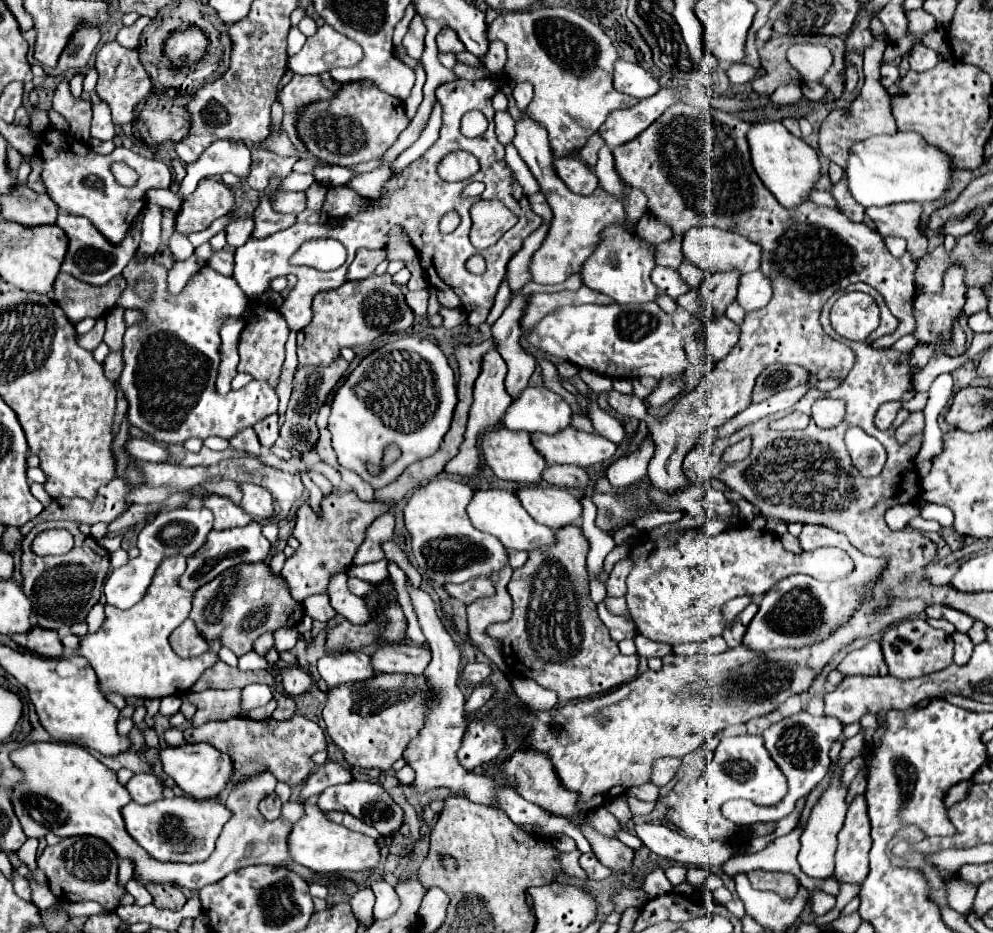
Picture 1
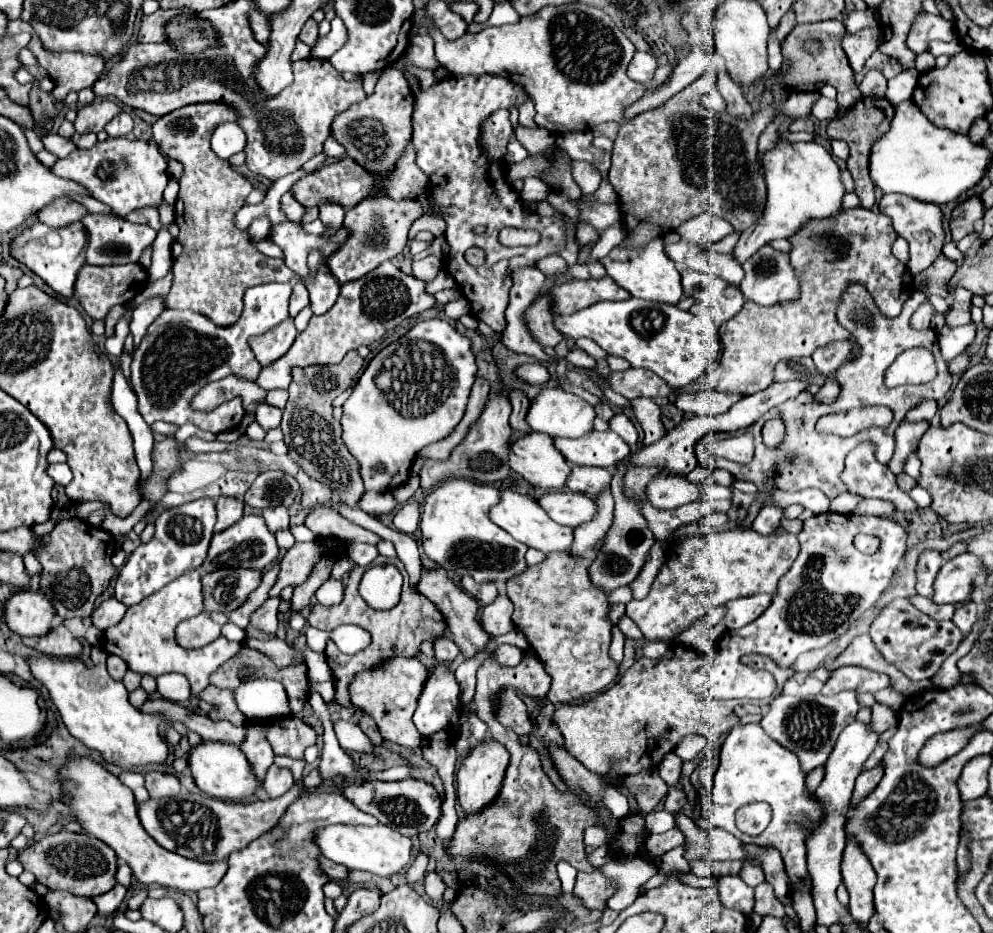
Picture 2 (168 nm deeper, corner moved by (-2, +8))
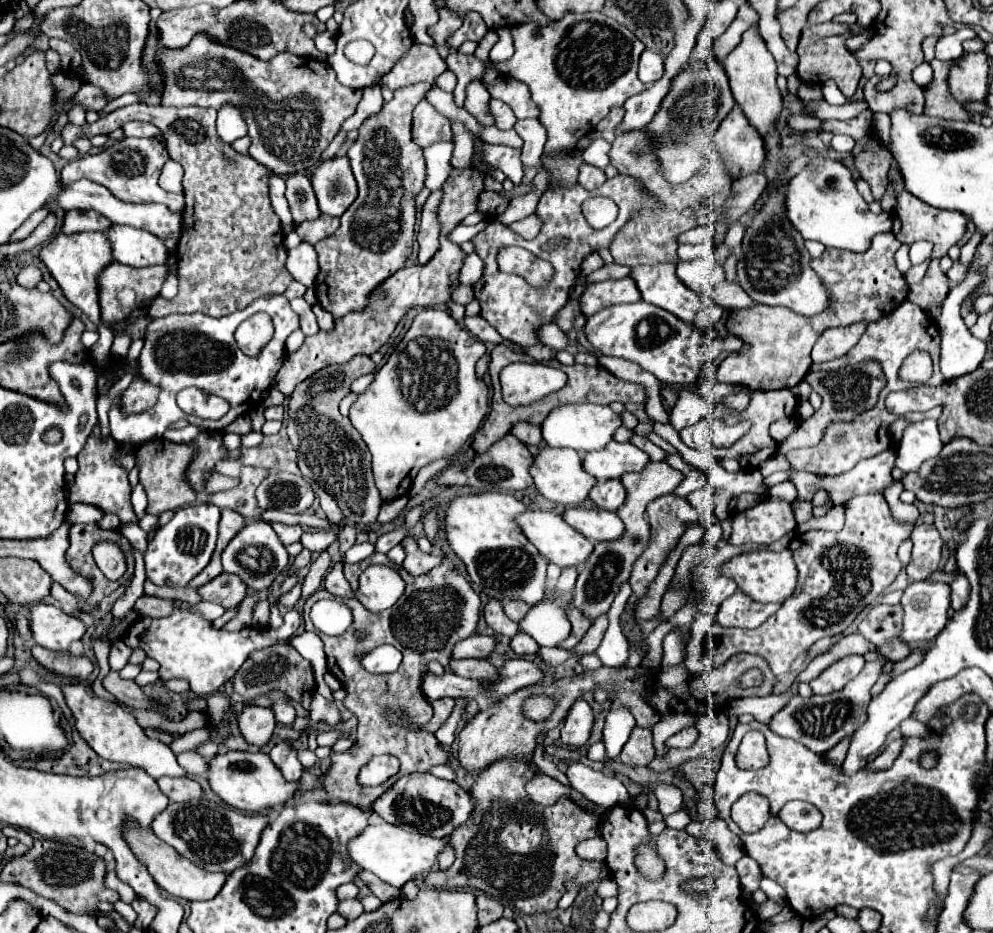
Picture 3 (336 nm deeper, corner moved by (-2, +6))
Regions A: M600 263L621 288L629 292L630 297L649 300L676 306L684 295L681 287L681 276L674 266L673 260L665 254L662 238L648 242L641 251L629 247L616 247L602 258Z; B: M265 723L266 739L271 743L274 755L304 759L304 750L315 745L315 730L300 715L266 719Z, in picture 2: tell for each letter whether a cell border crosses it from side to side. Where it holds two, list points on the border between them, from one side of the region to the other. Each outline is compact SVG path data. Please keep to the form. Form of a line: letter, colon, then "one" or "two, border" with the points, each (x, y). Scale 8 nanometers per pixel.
A: one
B: one

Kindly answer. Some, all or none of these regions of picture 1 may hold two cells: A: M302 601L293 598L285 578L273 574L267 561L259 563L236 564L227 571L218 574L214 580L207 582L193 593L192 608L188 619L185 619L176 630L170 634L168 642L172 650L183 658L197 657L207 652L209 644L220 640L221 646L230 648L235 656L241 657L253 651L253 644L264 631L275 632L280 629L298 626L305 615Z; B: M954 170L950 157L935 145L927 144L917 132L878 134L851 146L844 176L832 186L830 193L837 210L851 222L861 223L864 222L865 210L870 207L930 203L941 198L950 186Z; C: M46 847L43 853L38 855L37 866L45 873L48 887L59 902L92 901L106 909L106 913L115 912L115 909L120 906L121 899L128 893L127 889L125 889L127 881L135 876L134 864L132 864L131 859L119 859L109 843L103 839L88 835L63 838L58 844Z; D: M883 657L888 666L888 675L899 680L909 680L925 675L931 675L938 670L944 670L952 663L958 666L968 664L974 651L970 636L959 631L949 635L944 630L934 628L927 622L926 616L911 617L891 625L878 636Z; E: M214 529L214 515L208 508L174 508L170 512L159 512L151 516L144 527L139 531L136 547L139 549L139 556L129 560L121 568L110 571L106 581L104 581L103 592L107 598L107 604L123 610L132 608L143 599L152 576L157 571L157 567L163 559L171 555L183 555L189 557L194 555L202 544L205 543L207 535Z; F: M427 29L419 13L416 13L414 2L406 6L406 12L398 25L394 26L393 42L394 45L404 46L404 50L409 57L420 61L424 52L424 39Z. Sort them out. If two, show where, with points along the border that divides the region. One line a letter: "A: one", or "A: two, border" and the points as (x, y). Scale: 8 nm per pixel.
A: two, border (188, 619), (194, 623), (196, 630), (208, 644)
B: two, border (845, 174), (845, 181), (850, 195), (865, 209)
C: two, border (120, 859), (117, 864), (117, 876), (118, 882), (124, 886)
D: two, border (952, 635), (952, 660), (954, 662)
E: one
F: two, border (415, 12), (401, 40), (402, 44)

